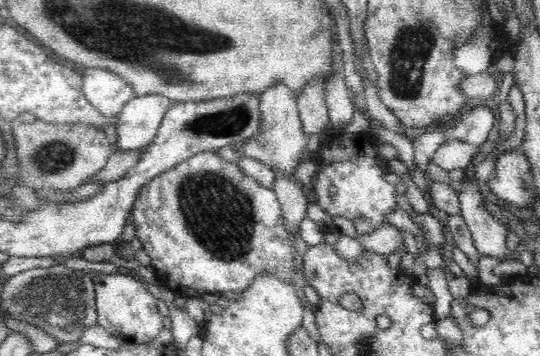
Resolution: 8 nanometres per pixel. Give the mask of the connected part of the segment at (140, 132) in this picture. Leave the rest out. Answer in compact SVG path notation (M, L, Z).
M159 94L135 96L126 102L115 118L117 151L136 150L150 144L166 112L175 104Z

